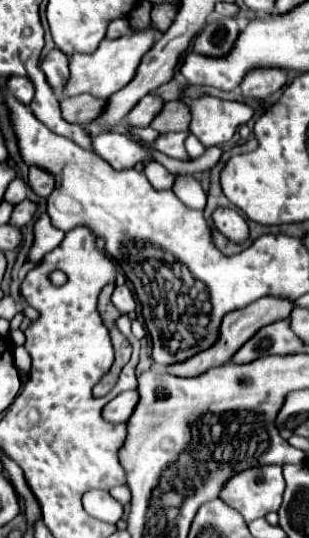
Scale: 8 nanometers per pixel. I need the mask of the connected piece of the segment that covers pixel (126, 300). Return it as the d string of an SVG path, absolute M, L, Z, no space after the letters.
M127 285L115 287L111 301L113 301L113 305L115 305L121 313L131 313L131 311L135 311L135 307L137 307L137 305L135 305L135 297L133 297L133 293L131 293L131 289L129 289Z

